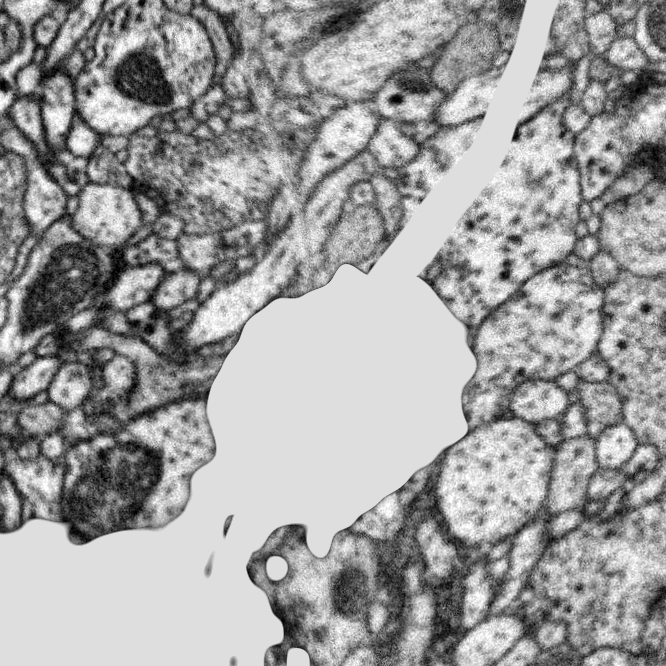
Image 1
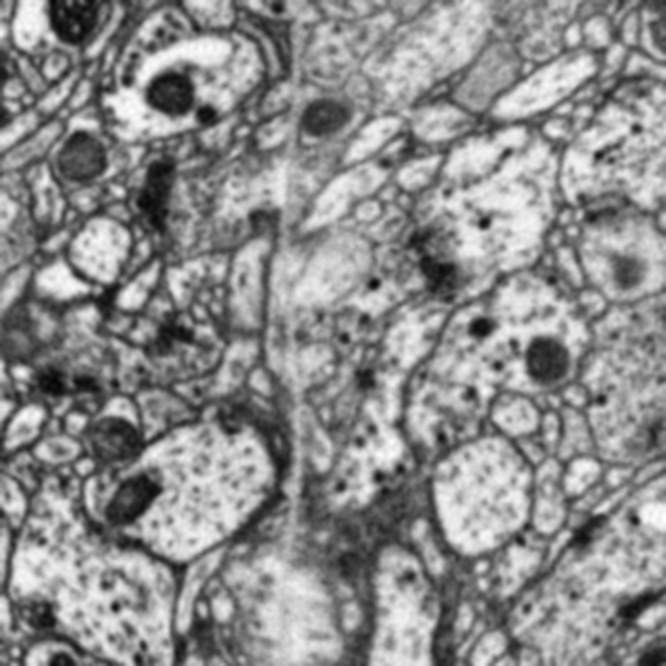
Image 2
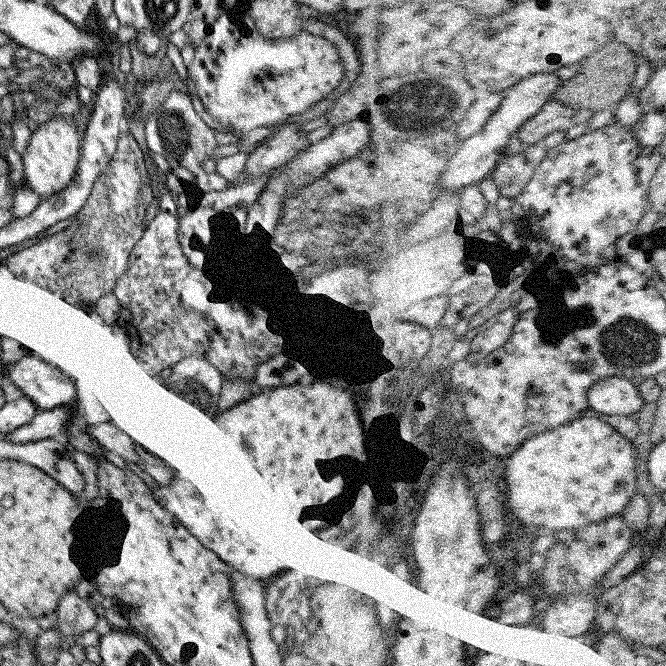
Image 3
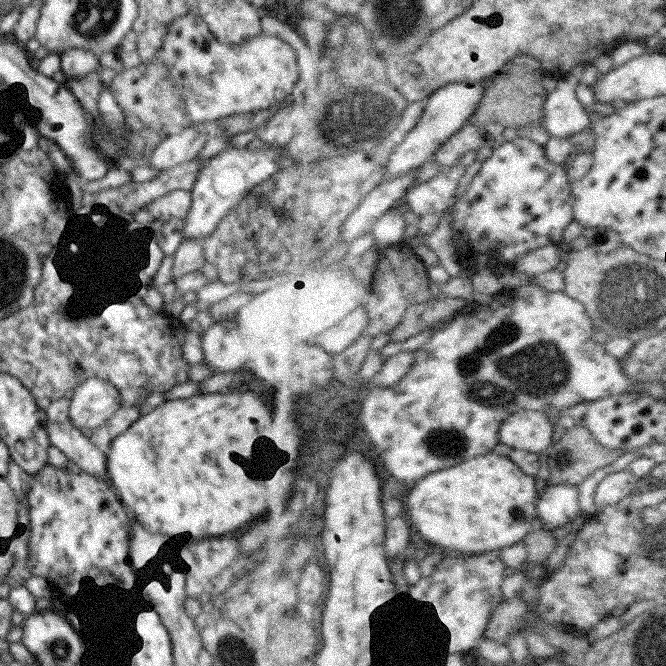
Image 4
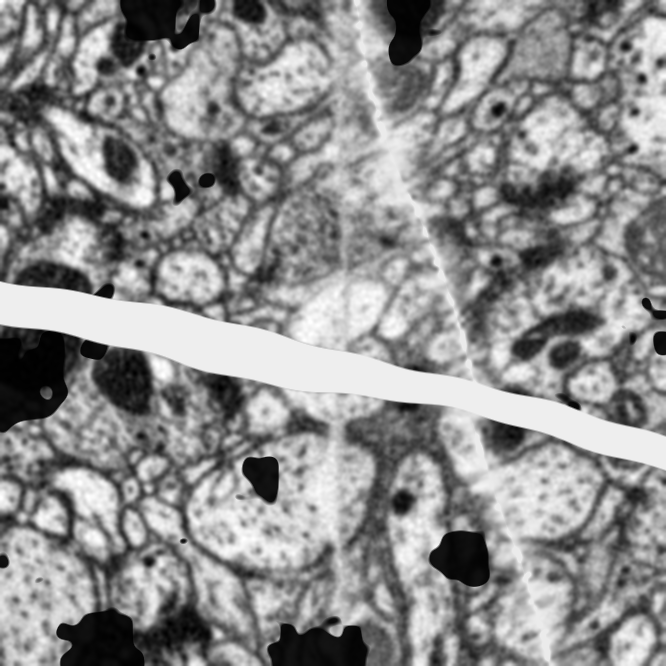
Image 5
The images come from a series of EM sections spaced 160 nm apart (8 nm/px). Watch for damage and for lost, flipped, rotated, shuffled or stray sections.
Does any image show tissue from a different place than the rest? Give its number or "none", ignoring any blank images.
none

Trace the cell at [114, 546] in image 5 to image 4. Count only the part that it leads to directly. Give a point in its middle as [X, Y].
[3, 403]

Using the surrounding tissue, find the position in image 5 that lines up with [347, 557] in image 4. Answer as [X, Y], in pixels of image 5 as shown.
[414, 587]

